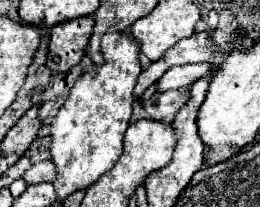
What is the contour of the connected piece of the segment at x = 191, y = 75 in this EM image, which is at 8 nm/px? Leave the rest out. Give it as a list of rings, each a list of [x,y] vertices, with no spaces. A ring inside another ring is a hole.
[[[207,63],[171,67],[171,69],[165,71],[163,77],[155,83],[155,85],[157,85],[157,91],[169,91],[169,89],[187,87],[187,85],[191,85],[191,81],[197,81],[199,77],[207,77],[207,73],[211,73],[211,69],[215,71],[217,67],[211,67],[211,65],[207,65]]]

